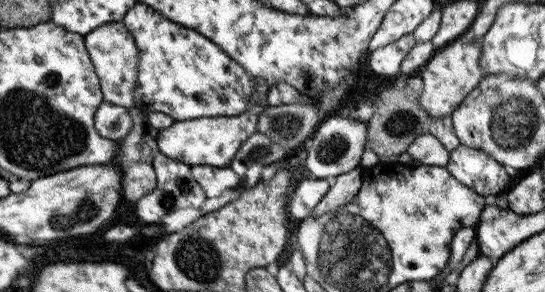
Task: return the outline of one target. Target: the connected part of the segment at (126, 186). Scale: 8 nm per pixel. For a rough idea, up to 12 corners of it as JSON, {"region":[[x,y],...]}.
{"region":[[150,163],[122,173],[122,196],[133,205],[156,188]]}

